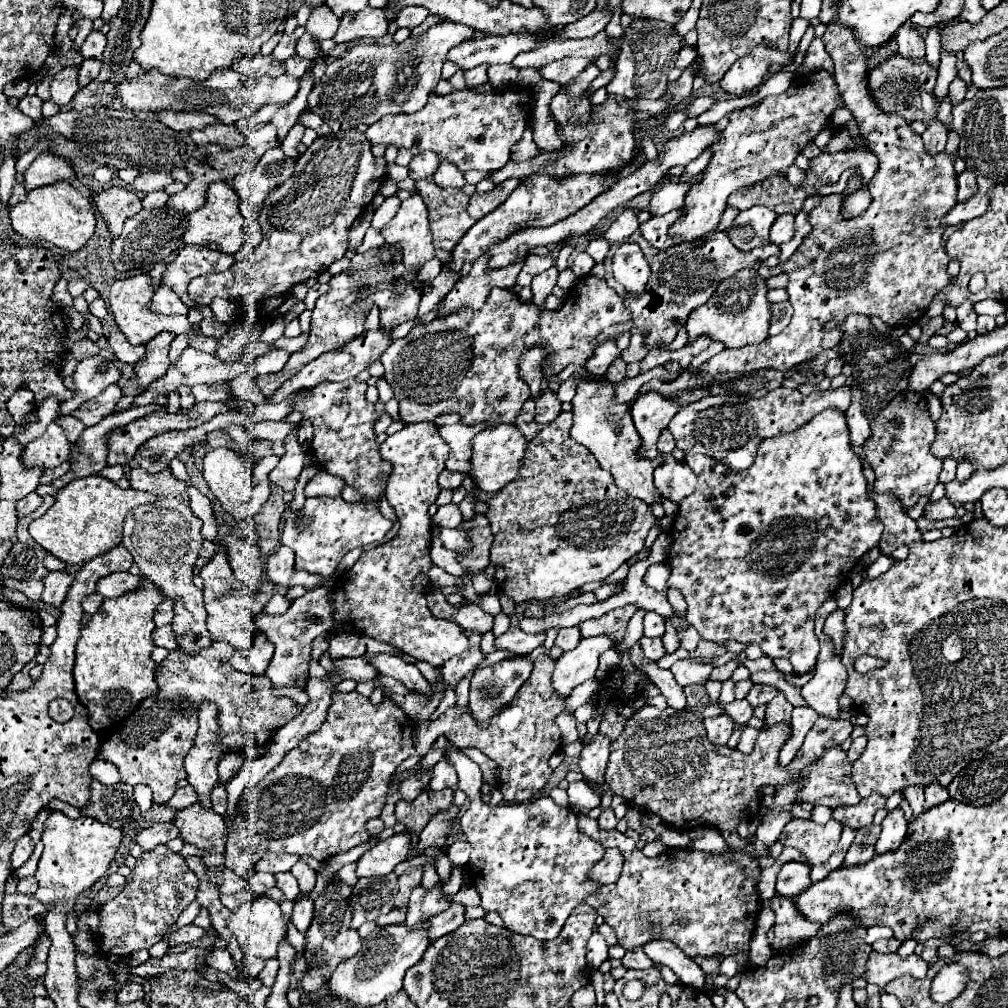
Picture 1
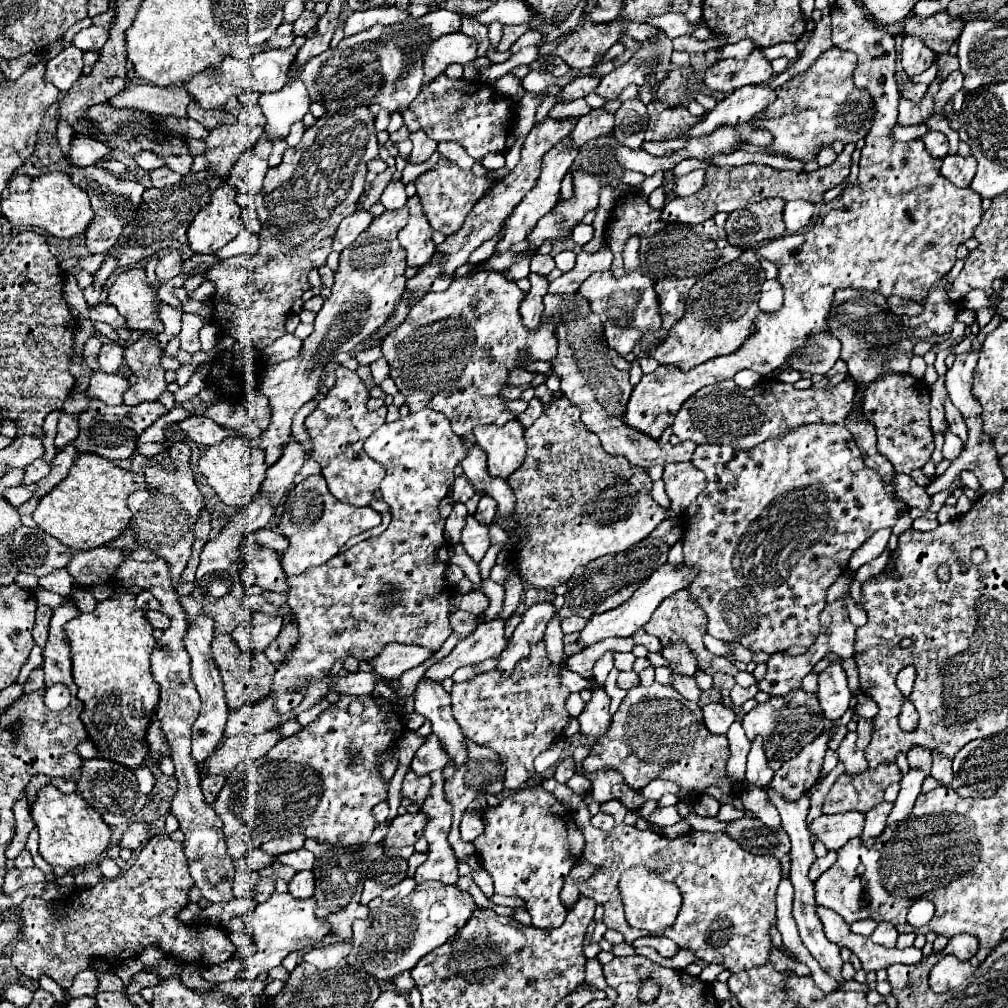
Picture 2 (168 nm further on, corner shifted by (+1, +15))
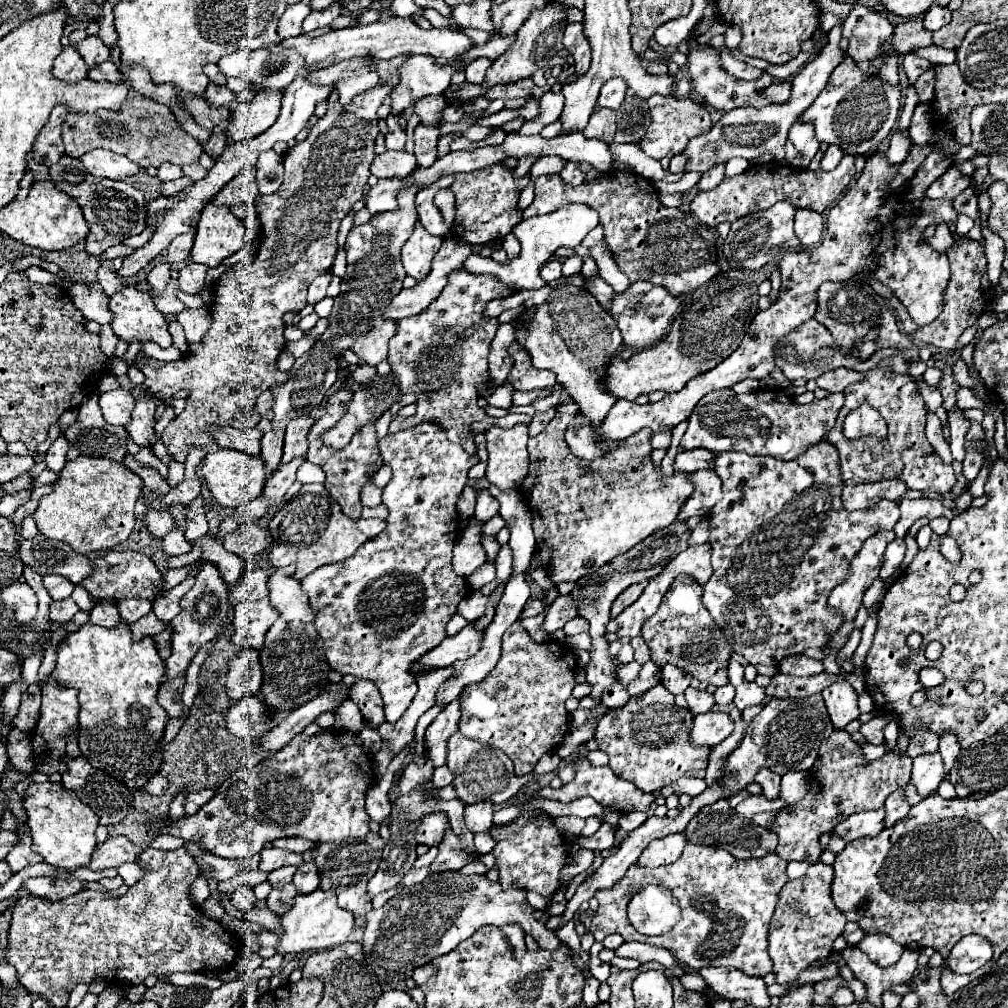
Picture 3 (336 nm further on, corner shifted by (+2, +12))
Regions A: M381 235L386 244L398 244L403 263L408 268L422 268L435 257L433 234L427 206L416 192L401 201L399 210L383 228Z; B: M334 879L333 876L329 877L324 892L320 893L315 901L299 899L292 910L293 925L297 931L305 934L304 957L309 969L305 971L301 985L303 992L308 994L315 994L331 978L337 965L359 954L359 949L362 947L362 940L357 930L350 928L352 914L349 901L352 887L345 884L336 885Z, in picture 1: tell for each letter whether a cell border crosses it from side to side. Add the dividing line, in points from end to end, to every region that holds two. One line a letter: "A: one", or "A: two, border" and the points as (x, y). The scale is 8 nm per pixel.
A: one
B: two, border (314, 901), (312, 920), (304, 933)

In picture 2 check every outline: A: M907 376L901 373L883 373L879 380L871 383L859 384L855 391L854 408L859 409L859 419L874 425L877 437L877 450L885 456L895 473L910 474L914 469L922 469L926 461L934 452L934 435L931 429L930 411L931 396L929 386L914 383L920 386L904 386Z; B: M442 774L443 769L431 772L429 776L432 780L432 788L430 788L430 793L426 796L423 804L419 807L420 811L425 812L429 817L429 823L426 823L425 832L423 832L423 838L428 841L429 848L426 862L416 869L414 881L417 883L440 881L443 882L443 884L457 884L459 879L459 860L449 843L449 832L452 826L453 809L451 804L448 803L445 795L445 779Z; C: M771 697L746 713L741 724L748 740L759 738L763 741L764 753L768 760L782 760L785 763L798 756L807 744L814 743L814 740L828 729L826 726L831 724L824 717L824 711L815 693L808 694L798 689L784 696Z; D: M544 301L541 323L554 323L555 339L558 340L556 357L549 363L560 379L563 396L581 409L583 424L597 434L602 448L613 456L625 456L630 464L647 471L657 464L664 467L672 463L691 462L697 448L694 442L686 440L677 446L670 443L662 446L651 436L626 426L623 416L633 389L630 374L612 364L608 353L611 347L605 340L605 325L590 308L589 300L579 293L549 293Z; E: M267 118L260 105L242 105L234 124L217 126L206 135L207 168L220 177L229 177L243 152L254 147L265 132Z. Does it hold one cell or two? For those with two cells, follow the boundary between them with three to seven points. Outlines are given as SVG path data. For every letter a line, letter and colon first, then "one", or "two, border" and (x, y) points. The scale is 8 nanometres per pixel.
A: one
B: one
C: one
D: one
E: one

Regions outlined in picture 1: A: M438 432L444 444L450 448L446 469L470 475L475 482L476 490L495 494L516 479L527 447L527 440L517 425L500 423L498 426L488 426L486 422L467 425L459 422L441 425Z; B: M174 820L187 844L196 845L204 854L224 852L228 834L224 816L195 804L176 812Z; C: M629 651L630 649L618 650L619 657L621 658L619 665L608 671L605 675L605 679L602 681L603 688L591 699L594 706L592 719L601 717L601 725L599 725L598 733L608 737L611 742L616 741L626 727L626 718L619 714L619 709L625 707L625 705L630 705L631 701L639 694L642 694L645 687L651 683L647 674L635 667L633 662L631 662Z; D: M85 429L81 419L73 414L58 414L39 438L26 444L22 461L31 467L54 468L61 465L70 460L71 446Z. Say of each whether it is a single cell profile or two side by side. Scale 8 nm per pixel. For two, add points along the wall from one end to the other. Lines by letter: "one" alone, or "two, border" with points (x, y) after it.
A: two, border (487, 425), (472, 439), (468, 468), (469, 474)
B: one
C: one
D: two, border (56, 419), (64, 431), (72, 443)

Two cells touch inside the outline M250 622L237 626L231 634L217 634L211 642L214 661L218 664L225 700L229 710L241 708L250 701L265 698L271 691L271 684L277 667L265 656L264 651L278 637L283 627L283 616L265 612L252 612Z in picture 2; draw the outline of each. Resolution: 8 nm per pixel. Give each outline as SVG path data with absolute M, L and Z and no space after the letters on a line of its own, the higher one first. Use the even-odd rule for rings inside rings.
M252 612L251 615L250 622L237 626L231 636L242 652L264 652L278 637L283 627L283 616L265 612Z
M231 634L214 635L211 649L214 661L216 661L220 669L225 700L229 710L241 708L243 704L250 701L262 700L270 693L271 684L278 666L272 664L264 652L242 652Z

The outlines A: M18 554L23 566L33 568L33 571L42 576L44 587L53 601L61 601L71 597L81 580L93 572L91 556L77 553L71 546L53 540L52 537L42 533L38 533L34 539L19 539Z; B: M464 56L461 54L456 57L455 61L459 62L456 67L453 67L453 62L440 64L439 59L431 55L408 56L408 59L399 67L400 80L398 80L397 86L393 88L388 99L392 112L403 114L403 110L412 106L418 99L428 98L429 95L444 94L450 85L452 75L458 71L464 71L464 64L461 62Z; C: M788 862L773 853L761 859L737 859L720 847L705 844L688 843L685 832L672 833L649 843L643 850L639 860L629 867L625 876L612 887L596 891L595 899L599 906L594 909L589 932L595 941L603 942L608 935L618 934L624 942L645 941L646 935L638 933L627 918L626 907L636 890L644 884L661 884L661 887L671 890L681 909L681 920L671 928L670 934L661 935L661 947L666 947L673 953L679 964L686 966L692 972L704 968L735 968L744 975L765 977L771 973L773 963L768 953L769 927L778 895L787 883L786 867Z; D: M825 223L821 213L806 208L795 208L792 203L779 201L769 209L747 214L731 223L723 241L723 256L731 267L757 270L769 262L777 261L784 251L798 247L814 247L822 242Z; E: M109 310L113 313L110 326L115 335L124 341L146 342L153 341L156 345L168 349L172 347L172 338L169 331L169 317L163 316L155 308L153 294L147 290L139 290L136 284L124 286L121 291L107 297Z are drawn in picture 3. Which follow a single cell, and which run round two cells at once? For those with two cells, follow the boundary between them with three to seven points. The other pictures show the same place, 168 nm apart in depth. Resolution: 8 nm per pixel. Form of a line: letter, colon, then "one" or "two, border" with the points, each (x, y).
A: two, border (42, 576), (56, 573), (66, 577), (76, 585)
B: one
C: two, border (687, 842), (678, 857), (672, 862), (653, 867), (642, 866), (635, 862)
D: two, border (796, 208), (793, 215), (793, 232), (800, 246)
E: one

